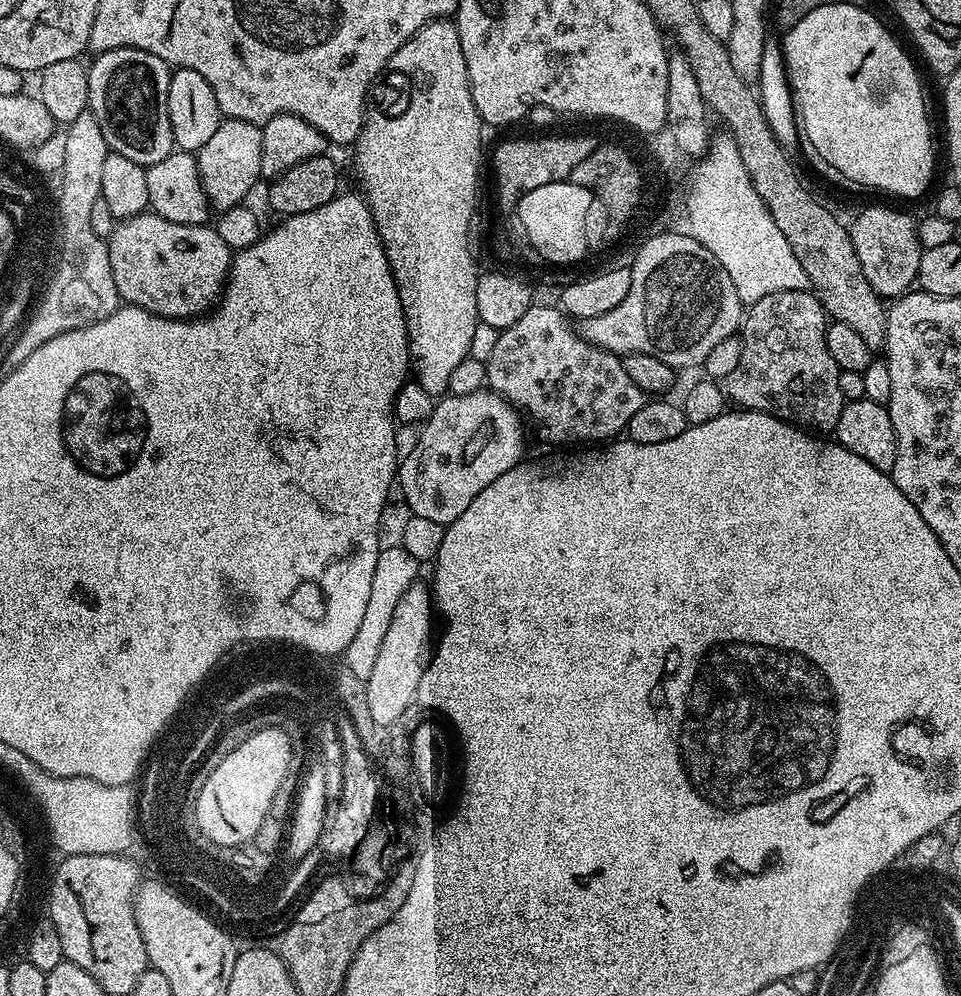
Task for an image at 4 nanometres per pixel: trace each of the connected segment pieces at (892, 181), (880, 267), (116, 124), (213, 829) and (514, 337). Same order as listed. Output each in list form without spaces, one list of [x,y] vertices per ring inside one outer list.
[[[834,2],[830,6],[818,6],[818,10],[810,10],[798,26],[787,29],[783,35],[788,40],[788,64],[792,64],[792,84],[796,84],[796,104],[800,104],[800,112],[804,112],[804,128],[808,128],[808,136],[812,136],[812,144],[832,160],[832,164],[840,164],[848,176],[856,176],[864,184],[864,188],[877,188],[880,192],[893,192],[896,196],[920,196],[928,188],[932,180],[932,171],[936,168],[936,156],[932,153],[932,128],[928,125],[928,108],[924,105],[924,88],[920,85],[920,76],[912,65],[904,48],[888,33],[888,28],[872,12],[859,8],[856,4],[840,4]]]
[[[864,208],[856,216],[856,221],[850,224],[854,254],[858,254],[858,262],[862,262],[862,274],[866,274],[866,282],[874,286],[874,290],[882,298],[899,298],[917,283],[920,275],[921,246],[916,229],[917,221],[911,220],[904,212],[896,208]]]
[[[141,48],[106,50],[95,59],[88,64],[88,107],[94,118],[98,118],[98,126],[102,126],[102,138],[106,138],[109,149],[145,166],[162,162],[162,158],[174,151],[170,114],[166,106],[172,77],[170,65]]]
[[[262,726],[245,736],[239,751],[231,751],[231,755],[210,772],[198,794],[196,812],[197,826],[206,838],[213,836],[215,843],[236,850],[239,844],[247,845],[260,836],[260,827],[265,827],[274,796],[284,788],[284,779],[292,764],[292,745],[294,740],[287,731]]]
[[[533,302],[514,326],[501,331],[486,369],[487,387],[523,413],[527,423],[531,427],[533,424],[537,434],[548,444],[564,444],[567,440],[611,441],[627,429],[630,418],[634,418],[646,402],[644,392],[627,376],[621,357],[584,339],[559,307],[551,308],[540,302]]]

